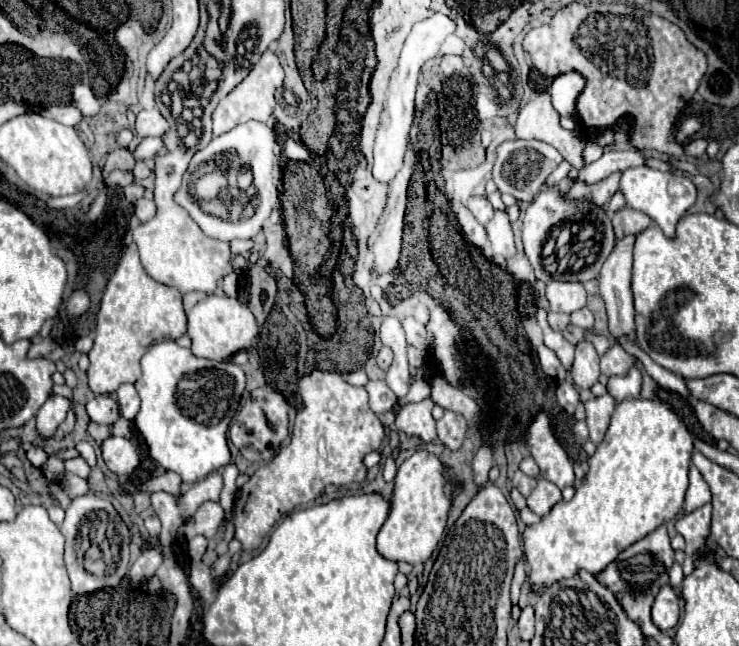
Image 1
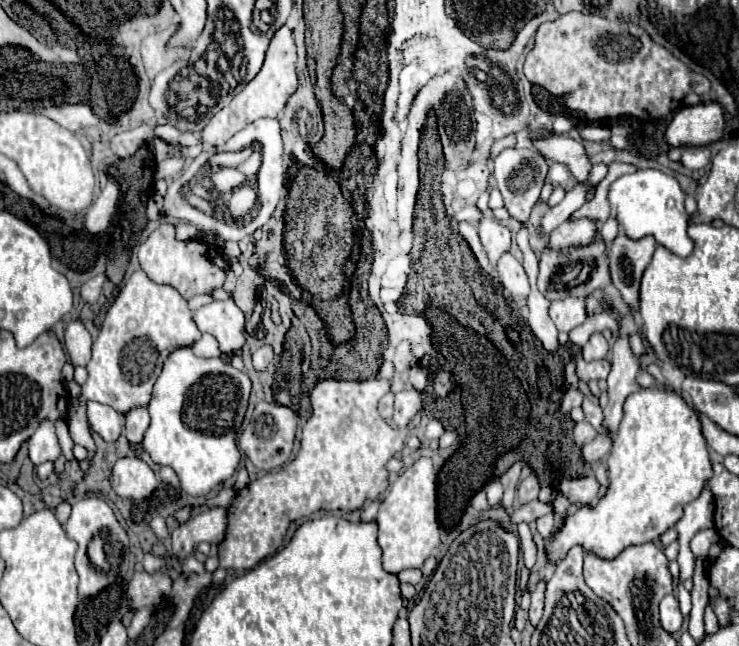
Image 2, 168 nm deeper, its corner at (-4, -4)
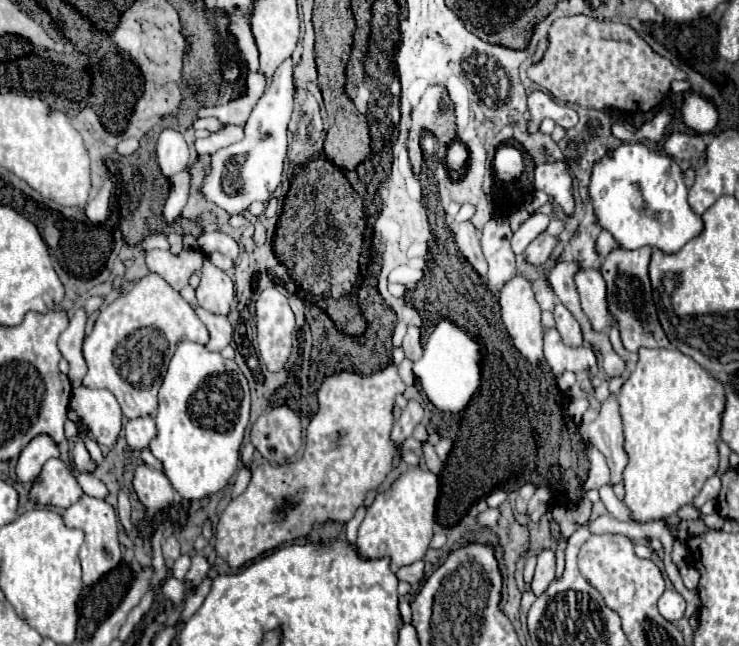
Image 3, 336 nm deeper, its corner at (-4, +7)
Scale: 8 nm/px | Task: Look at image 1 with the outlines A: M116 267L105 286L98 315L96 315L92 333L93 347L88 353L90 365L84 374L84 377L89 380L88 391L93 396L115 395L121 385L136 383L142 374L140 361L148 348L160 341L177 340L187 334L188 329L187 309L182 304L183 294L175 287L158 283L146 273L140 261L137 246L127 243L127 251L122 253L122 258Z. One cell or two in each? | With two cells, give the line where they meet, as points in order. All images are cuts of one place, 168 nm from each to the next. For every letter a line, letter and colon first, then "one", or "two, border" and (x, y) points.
A: one

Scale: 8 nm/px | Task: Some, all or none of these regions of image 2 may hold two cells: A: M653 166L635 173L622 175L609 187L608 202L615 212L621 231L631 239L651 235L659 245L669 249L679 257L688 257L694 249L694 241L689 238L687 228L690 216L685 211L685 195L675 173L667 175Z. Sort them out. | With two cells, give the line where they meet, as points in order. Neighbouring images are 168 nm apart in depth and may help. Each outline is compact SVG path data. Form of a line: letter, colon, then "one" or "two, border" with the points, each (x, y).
A: one

